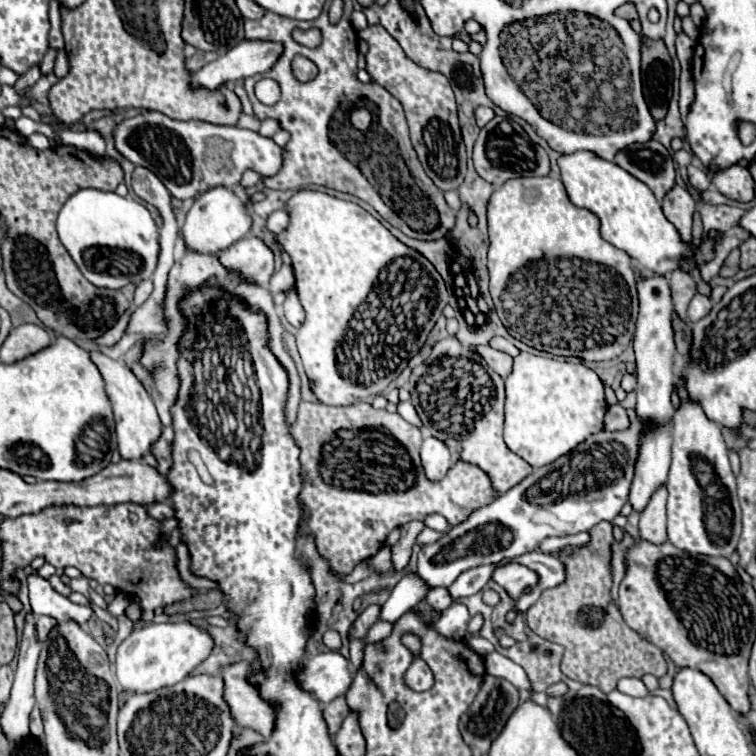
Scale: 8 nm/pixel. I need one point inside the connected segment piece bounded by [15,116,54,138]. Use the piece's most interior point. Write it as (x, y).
(25, 126)

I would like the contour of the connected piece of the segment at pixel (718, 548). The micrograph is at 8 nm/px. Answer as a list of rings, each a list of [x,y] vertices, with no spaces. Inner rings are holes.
[[[682,383],[678,391],[684,403],[674,413],[672,429],[672,465],[666,481],[668,541],[688,553],[730,557],[740,539],[742,513],[736,495],[736,479],[728,463],[728,447],[720,427],[704,415],[698,403],[686,399]]]

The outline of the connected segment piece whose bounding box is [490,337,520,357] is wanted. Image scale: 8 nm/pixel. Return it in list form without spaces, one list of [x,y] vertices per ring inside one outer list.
[[[494,337],[494,339],[490,339],[490,347],[494,347],[494,349],[498,349],[498,351],[504,351],[504,353],[508,353],[508,355],[518,355],[520,351],[510,343],[510,341],[506,341],[504,337]]]

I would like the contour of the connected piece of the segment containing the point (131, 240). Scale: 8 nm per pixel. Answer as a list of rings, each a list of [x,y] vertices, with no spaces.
[[[82,189],[76,191],[62,207],[58,215],[58,235],[70,257],[74,259],[80,273],[96,287],[104,289],[122,289],[128,283],[140,283],[144,279],[150,279],[158,265],[158,253],[160,253],[160,233],[158,225],[152,219],[150,211],[134,201],[132,197],[120,197],[114,191],[98,191],[98,189]]]

